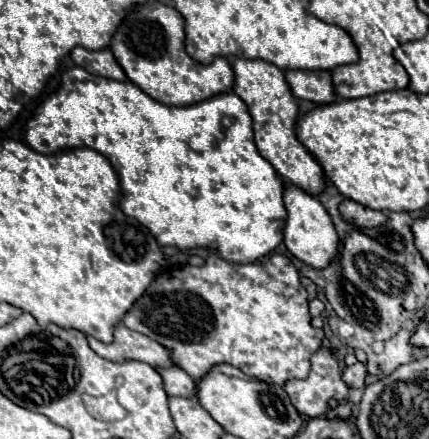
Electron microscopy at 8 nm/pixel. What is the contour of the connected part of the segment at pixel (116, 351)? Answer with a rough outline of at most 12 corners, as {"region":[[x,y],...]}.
{"region":[[115,327],[105,345],[89,337],[91,349],[109,361],[143,361],[173,367],[173,355],[155,339]]}

